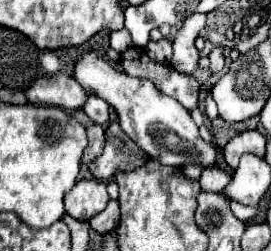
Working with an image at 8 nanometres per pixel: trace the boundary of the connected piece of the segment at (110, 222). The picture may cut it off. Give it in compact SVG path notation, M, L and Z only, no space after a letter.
M110 201L102 213L98 213L98 215L94 215L94 217L90 219L90 227L92 227L92 231L108 233L108 231L116 229L118 221L120 221L118 201Z

